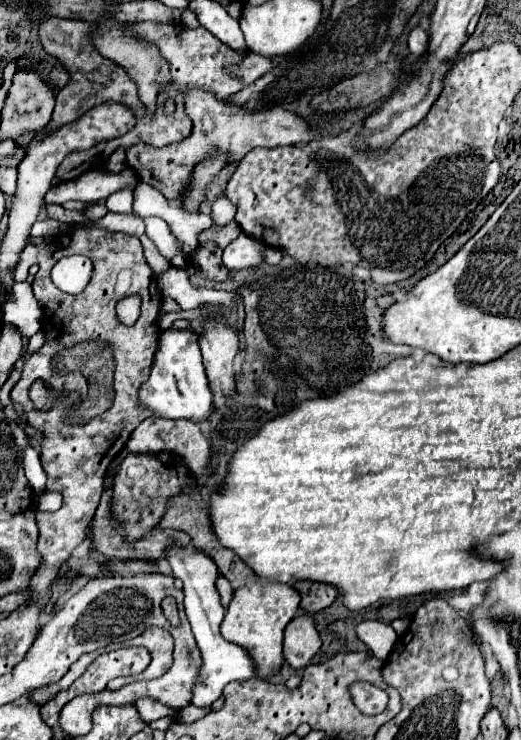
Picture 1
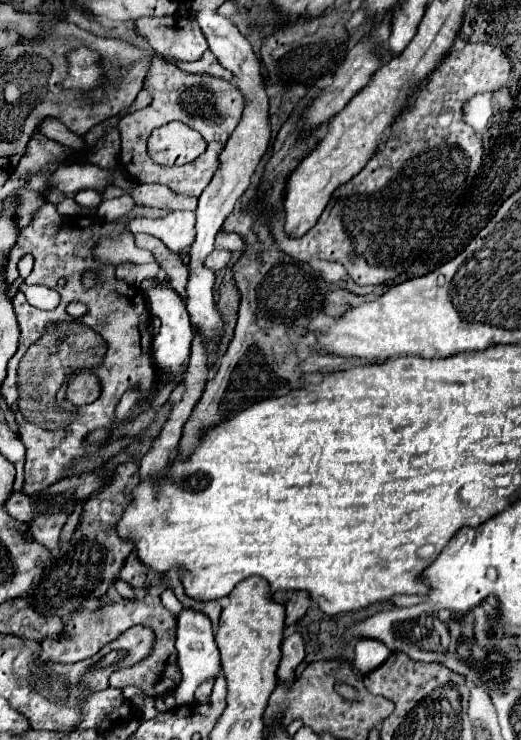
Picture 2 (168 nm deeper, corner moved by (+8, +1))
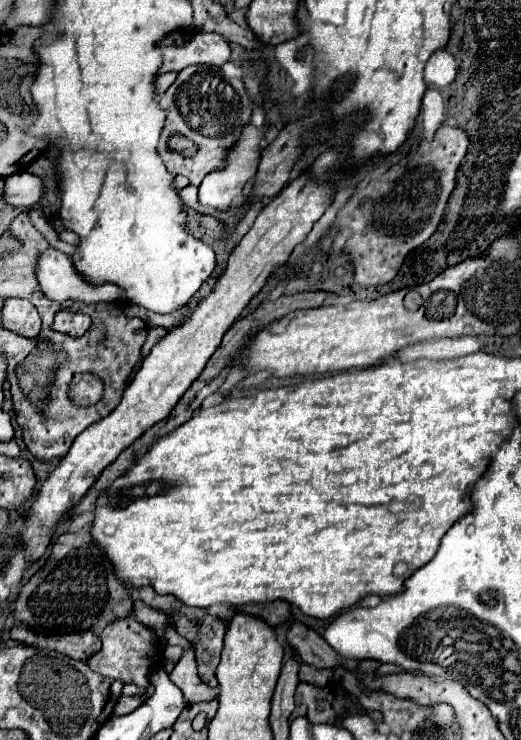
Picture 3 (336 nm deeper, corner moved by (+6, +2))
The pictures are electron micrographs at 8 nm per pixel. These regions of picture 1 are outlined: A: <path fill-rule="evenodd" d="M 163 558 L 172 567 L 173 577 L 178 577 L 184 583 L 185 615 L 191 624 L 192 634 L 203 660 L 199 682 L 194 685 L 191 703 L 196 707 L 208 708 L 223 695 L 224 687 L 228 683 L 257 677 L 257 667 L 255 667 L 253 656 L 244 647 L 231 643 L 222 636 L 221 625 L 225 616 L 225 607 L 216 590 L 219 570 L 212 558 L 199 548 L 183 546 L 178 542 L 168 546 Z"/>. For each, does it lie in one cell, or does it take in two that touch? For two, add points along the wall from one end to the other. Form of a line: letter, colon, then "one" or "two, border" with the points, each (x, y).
A: one

